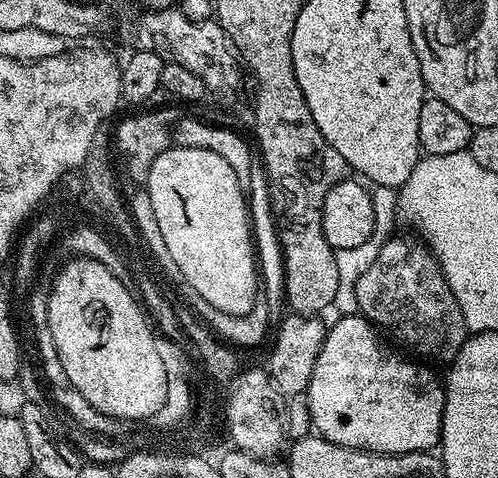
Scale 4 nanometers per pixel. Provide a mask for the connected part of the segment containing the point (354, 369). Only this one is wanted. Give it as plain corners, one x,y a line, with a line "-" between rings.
353,315
353,317
344,317
341,321
336,321
333,325
327,326
322,343
322,351
318,351
318,359
314,363
314,371
310,375
310,383
306,390
308,397
308,413
312,416
312,425
317,434
325,437
330,443
338,443
342,447
351,449
369,449
371,453
422,453
432,451
439,446
440,432
442,431
442,415
444,414
444,386
441,378
435,377
429,366
424,363
417,363
415,360
407,361
404,357
399,357
392,349
387,349
380,342
381,334
378,332
372,322
367,321
365,317

